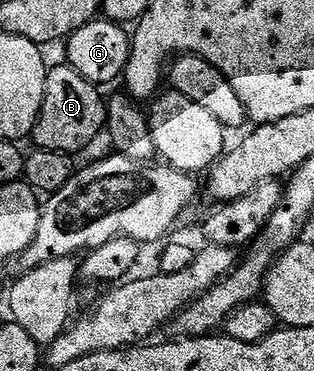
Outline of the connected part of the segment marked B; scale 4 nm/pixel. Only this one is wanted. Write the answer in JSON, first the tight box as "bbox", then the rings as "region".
{"bbox":[31,64,106,155],"region":[[[67,64],[61,66],[52,66],[48,72],[46,80],[46,88],[44,89],[44,99],[42,100],[42,108],[40,109],[40,119],[36,121],[36,129],[32,131],[31,141],[36,141],[35,145],[41,150],[58,150],[62,154],[75,155],[76,150],[80,150],[83,146],[88,146],[96,137],[101,137],[102,131],[106,126],[106,102],[102,97],[101,91],[88,82],[82,75],[73,70]]]}

